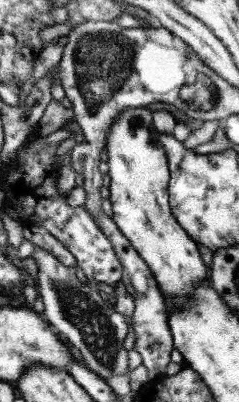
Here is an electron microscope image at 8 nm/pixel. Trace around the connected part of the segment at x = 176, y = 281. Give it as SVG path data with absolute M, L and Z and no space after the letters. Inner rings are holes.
M157 101L122 110L109 125L103 147L106 149L107 174L110 178L107 188L112 222L148 266L169 311L170 308L177 308L189 300L197 281L208 280L208 270L198 254L197 245L178 226L170 213L167 157L157 140L150 116L155 110L168 111L180 121L188 118L174 105Z

